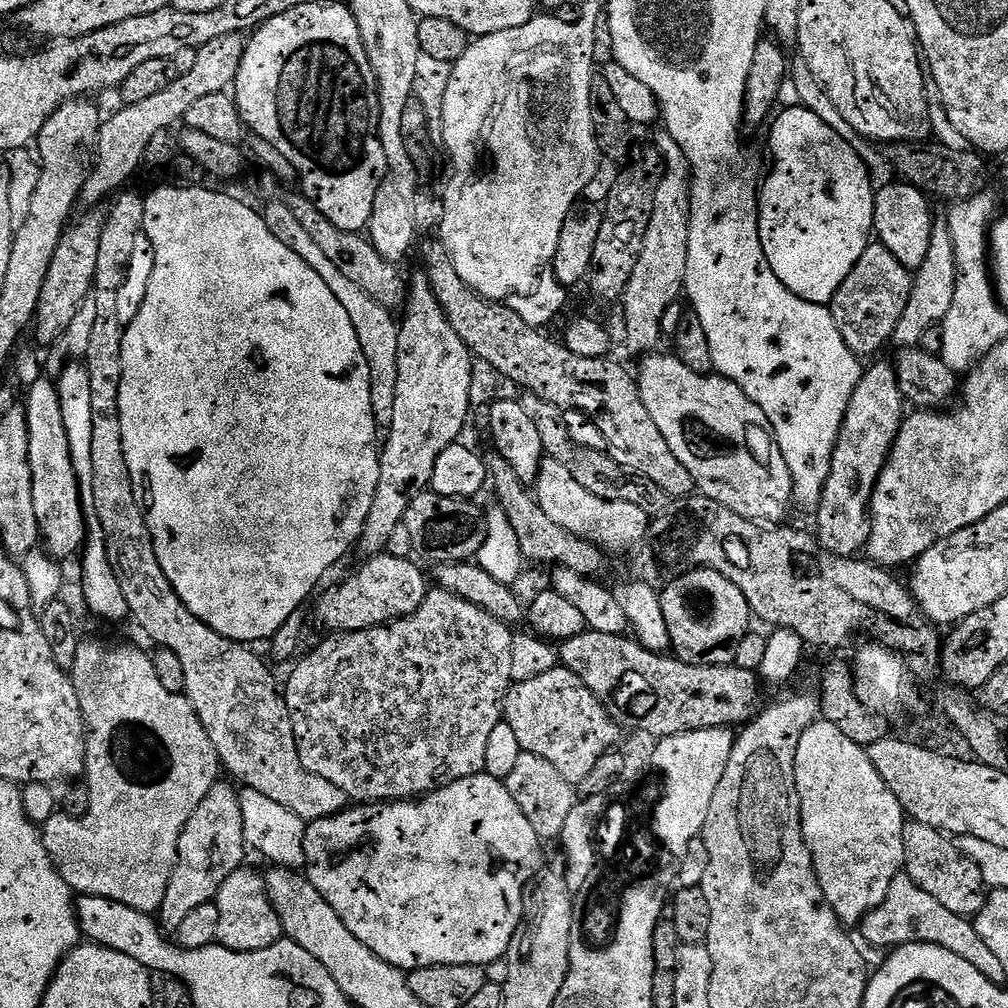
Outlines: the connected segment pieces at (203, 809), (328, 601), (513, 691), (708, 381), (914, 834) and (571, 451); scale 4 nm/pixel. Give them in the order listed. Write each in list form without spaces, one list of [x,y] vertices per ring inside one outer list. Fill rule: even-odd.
[[[224,783],[215,784],[210,790],[210,794],[206,794],[206,798],[202,798],[198,810],[194,810],[194,814],[190,814],[190,822],[186,822],[186,826],[182,830],[182,838],[178,838],[176,869],[170,878],[170,886],[166,886],[166,898],[162,898],[162,906],[158,913],[158,923],[165,933],[175,934],[182,926],[182,922],[197,906],[213,903],[218,890],[222,890],[222,884],[226,882],[226,878],[230,878],[230,874],[234,874],[245,863],[246,843],[243,834],[240,797],[237,789],[231,788],[231,786],[233,787],[231,783],[228,783],[229,785]]]
[[[387,554],[367,559],[353,576],[348,576],[337,588],[332,588],[320,600],[316,616],[329,633],[357,632],[379,628],[393,620],[405,620],[422,606],[430,591],[430,580],[424,577],[415,559],[394,558]]]
[[[557,666],[546,674],[538,674],[538,678],[530,678],[513,683],[508,690],[508,697],[504,700],[504,720],[514,730],[518,738],[518,746],[521,752],[538,754],[538,758],[546,758],[566,782],[573,786],[579,786],[582,778],[598,766],[598,758],[602,758],[608,752],[617,747],[616,744],[622,735],[619,724],[613,720],[612,715],[604,709],[604,703],[578,678],[569,668]]]
[[[648,354],[643,357],[640,376],[638,372],[640,397],[646,412],[650,418],[654,418],[658,430],[662,430],[662,438],[666,438],[666,444],[670,450],[674,450],[674,458],[678,458],[678,462],[690,470],[699,495],[709,496],[714,502],[734,510],[734,514],[747,520],[769,520],[772,523],[769,525],[779,525],[788,507],[793,507],[794,489],[786,458],[782,458],[782,450],[768,427],[766,414],[762,414],[760,407],[733,380],[719,374],[700,375],[684,365],[677,355],[660,355]]]
[[[915,822],[909,823],[904,830],[905,836],[905,862],[906,875],[916,883],[926,894],[938,898],[946,910],[954,910],[954,914],[975,918],[980,913],[986,899],[986,885],[978,866],[972,859],[965,856],[955,843],[945,833],[934,830],[930,826],[922,826]]]
[[[528,394],[523,397],[522,403],[526,414],[534,421],[534,427],[538,429],[539,436],[542,437],[544,455],[554,462],[562,462],[566,470],[578,482],[578,486],[586,486],[590,494],[594,494],[603,500],[613,500],[614,502],[630,502],[630,506],[638,506],[650,518],[659,518],[669,511],[670,497],[654,482],[646,478],[637,476],[622,467],[618,462],[614,462],[607,451],[596,448],[587,448],[584,444],[579,444],[572,437],[572,432],[568,429],[568,424],[564,421],[565,413],[554,407],[550,402],[539,400],[537,396]]]

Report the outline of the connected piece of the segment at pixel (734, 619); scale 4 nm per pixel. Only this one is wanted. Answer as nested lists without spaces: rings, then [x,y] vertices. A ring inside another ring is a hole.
[[[694,568],[672,578],[660,592],[660,605],[662,606],[662,618],[666,618],[666,630],[670,634],[672,643],[671,651],[687,664],[701,664],[702,666],[722,666],[723,668],[735,665],[736,651],[739,643],[750,631],[750,625],[754,617],[750,606],[746,602],[746,594],[730,582],[718,570],[713,568]]]

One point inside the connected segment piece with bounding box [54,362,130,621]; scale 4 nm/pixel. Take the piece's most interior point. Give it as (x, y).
(101, 591)

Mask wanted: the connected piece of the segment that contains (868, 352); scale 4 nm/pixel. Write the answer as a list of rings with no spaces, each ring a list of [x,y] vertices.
[[[869,243],[860,265],[852,271],[850,278],[846,278],[830,305],[834,322],[838,322],[838,330],[855,356],[872,356],[884,343],[887,345],[891,341],[898,318],[902,318],[902,310],[906,310],[910,298],[912,277],[910,269],[902,266],[884,244]]]

